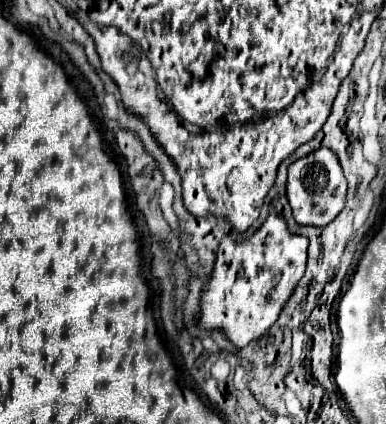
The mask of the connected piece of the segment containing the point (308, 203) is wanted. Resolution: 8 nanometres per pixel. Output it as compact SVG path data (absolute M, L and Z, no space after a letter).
M320 147L310 155L296 159L288 169L288 185L286 185L288 201L292 205L294 219L300 225L324 227L342 211L346 199L346 179L340 167L336 153L328 147Z

